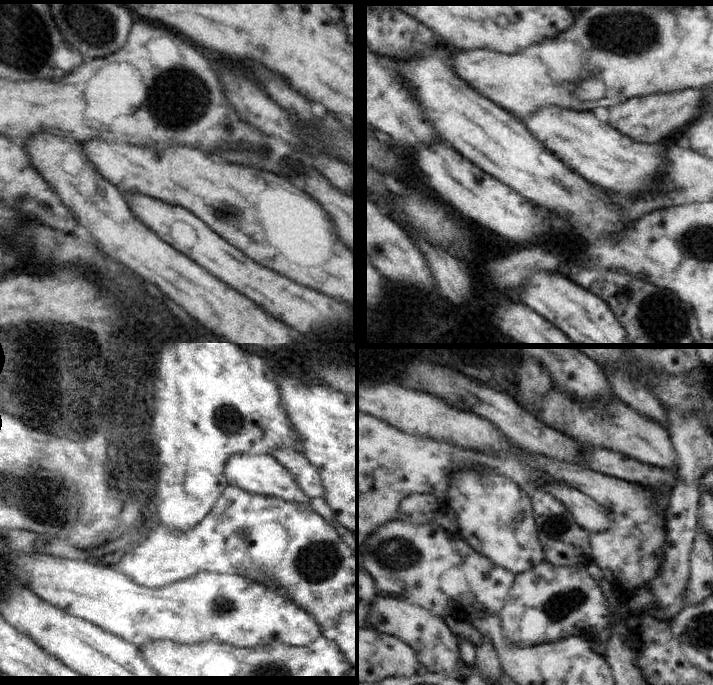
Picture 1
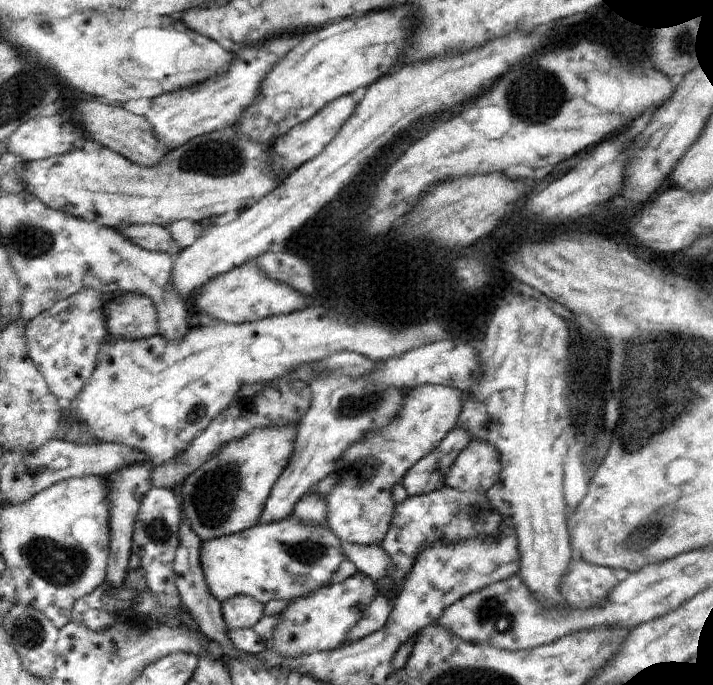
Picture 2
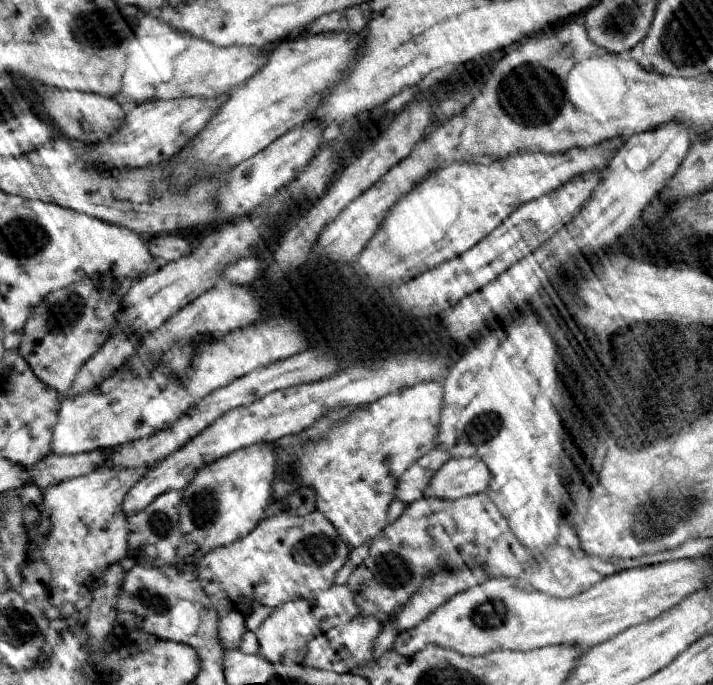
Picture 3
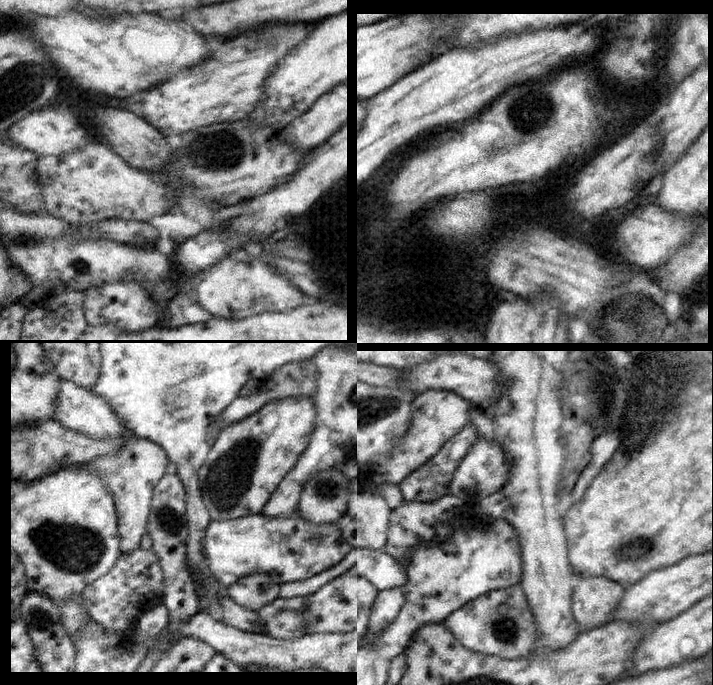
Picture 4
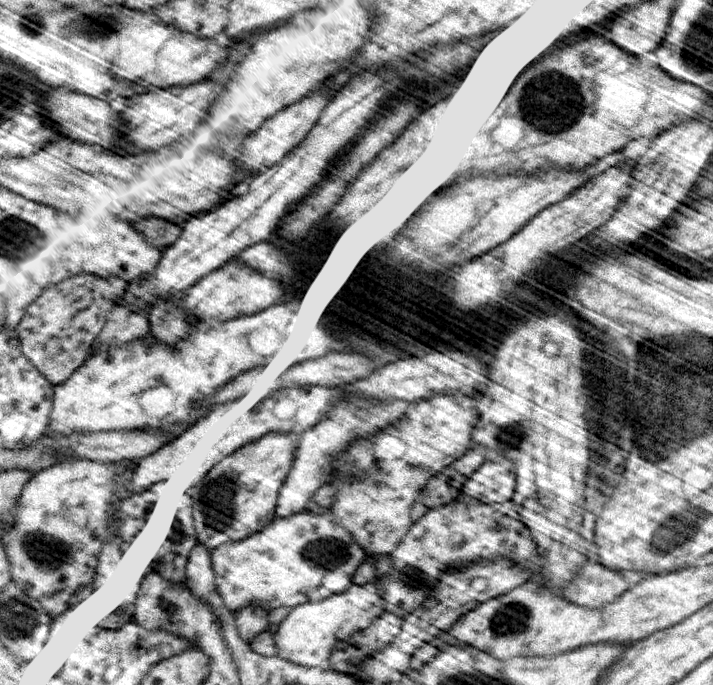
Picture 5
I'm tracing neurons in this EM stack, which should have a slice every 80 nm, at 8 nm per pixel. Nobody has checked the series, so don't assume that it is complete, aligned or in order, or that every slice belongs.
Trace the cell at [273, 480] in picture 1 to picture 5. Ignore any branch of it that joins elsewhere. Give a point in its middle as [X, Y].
[495, 483]

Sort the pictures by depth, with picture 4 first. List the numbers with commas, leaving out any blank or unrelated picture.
4, 2, 5, 3, 1

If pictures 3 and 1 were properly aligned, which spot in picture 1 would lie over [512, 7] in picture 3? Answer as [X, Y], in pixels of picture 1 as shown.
[196, 10]

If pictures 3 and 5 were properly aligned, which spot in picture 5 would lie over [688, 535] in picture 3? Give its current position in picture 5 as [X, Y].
[707, 543]

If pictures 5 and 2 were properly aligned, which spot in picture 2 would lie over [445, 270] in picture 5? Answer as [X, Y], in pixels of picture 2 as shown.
[429, 265]

